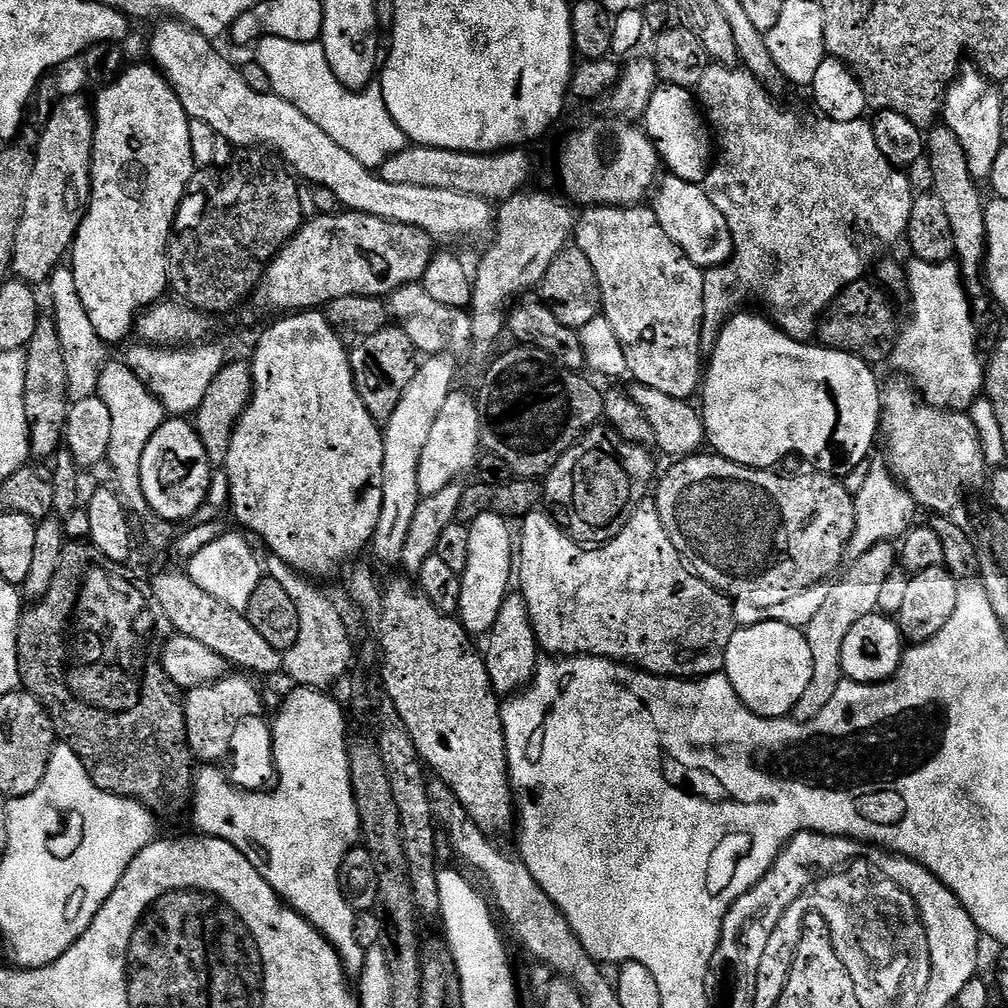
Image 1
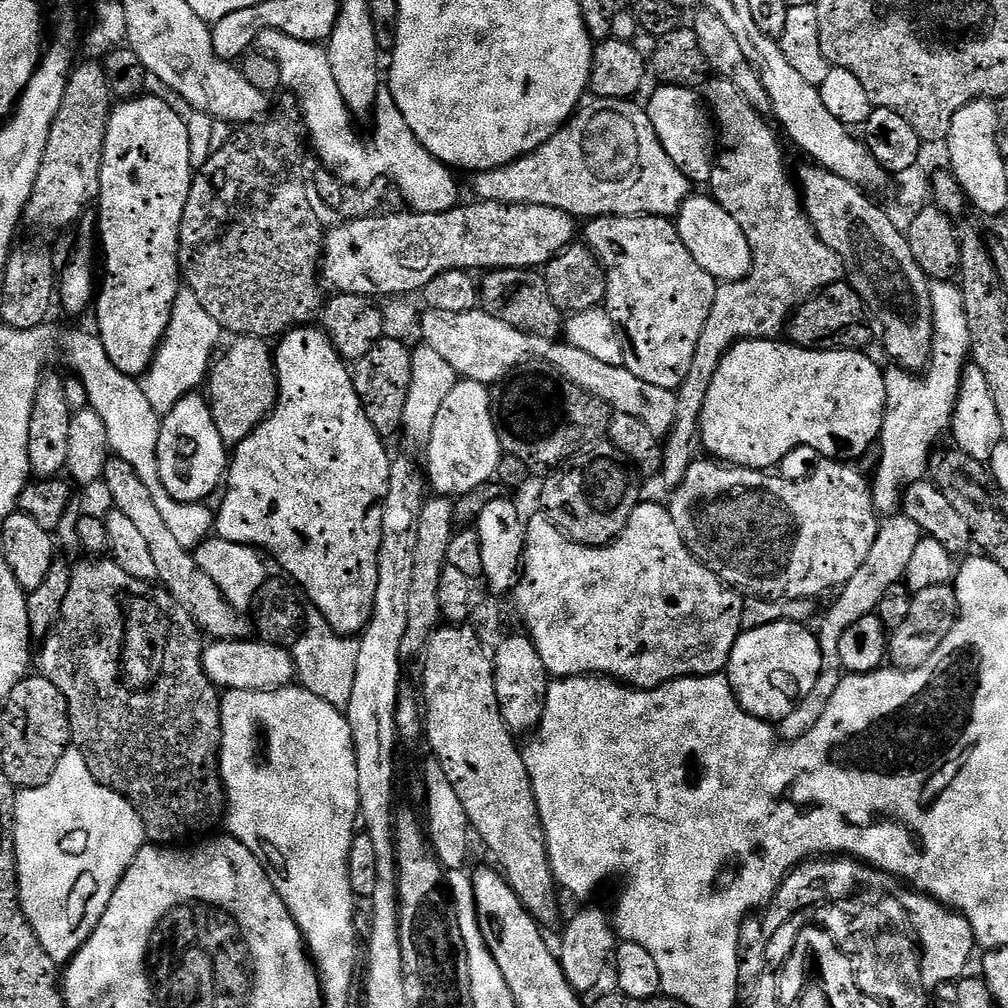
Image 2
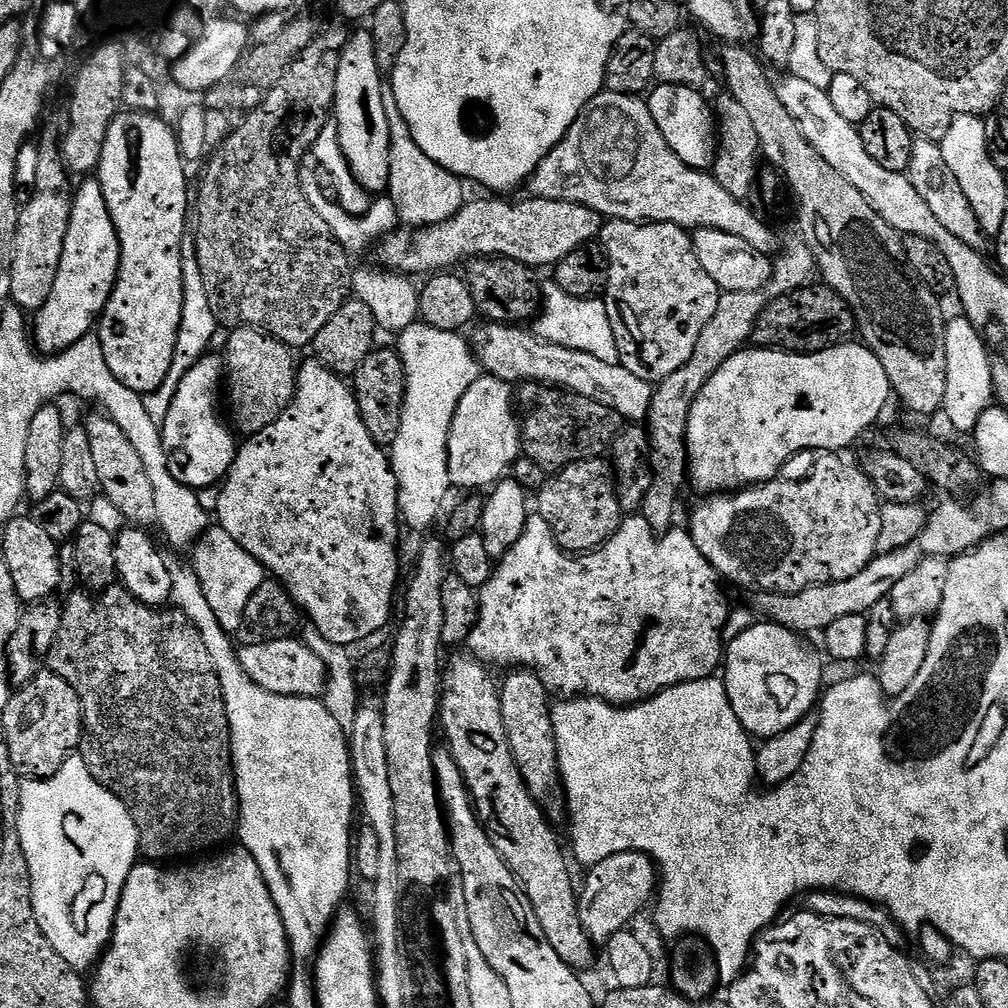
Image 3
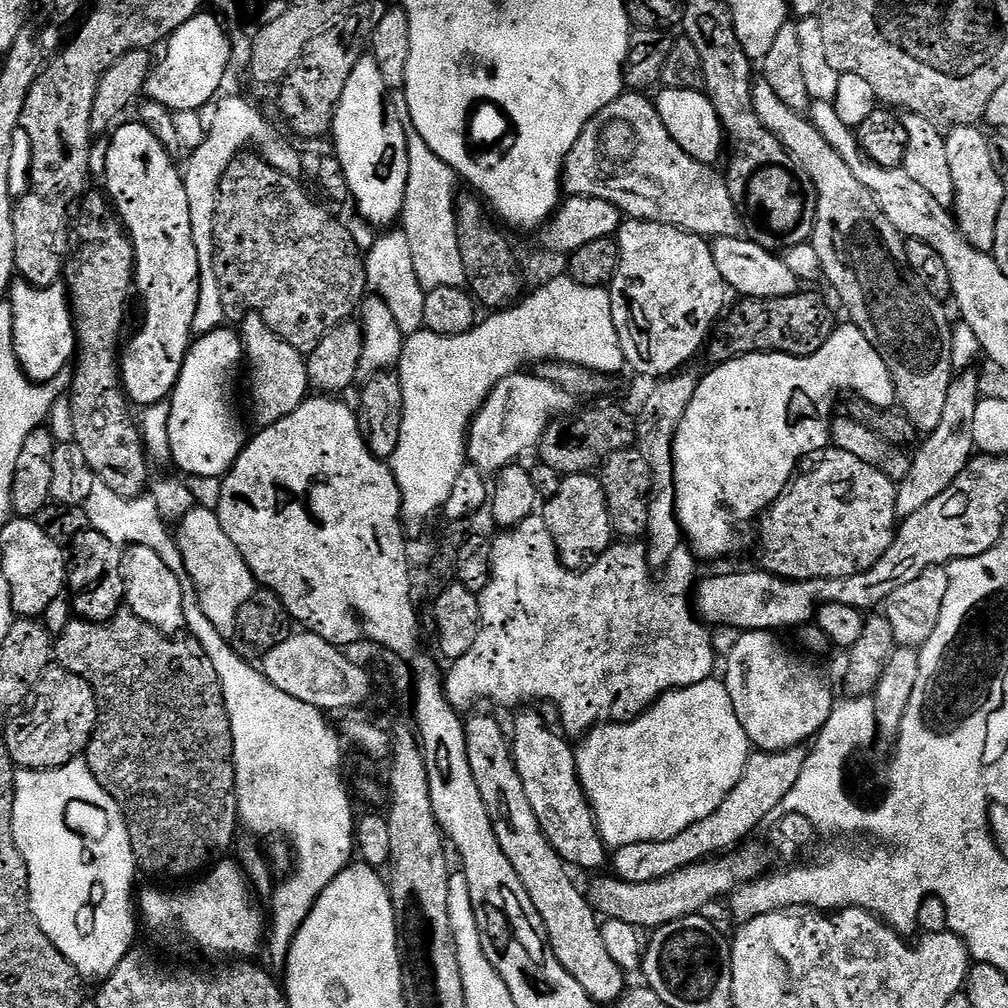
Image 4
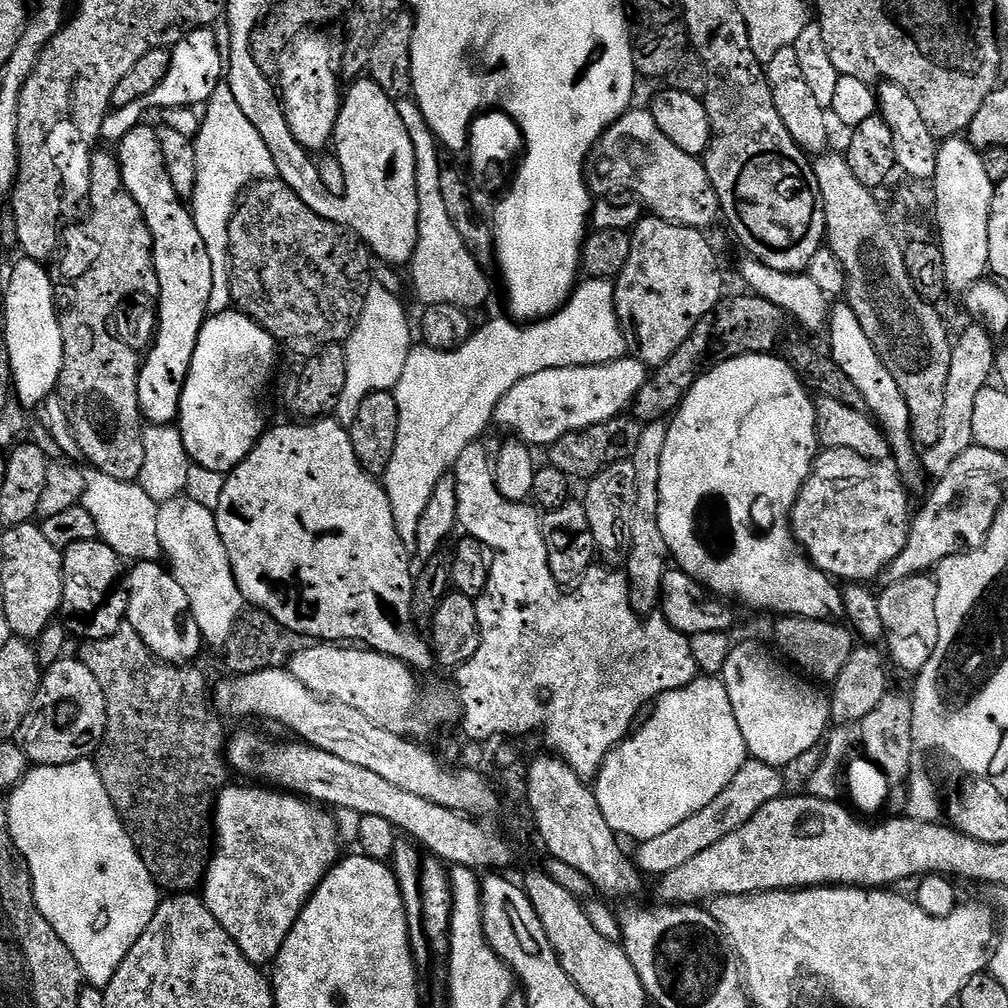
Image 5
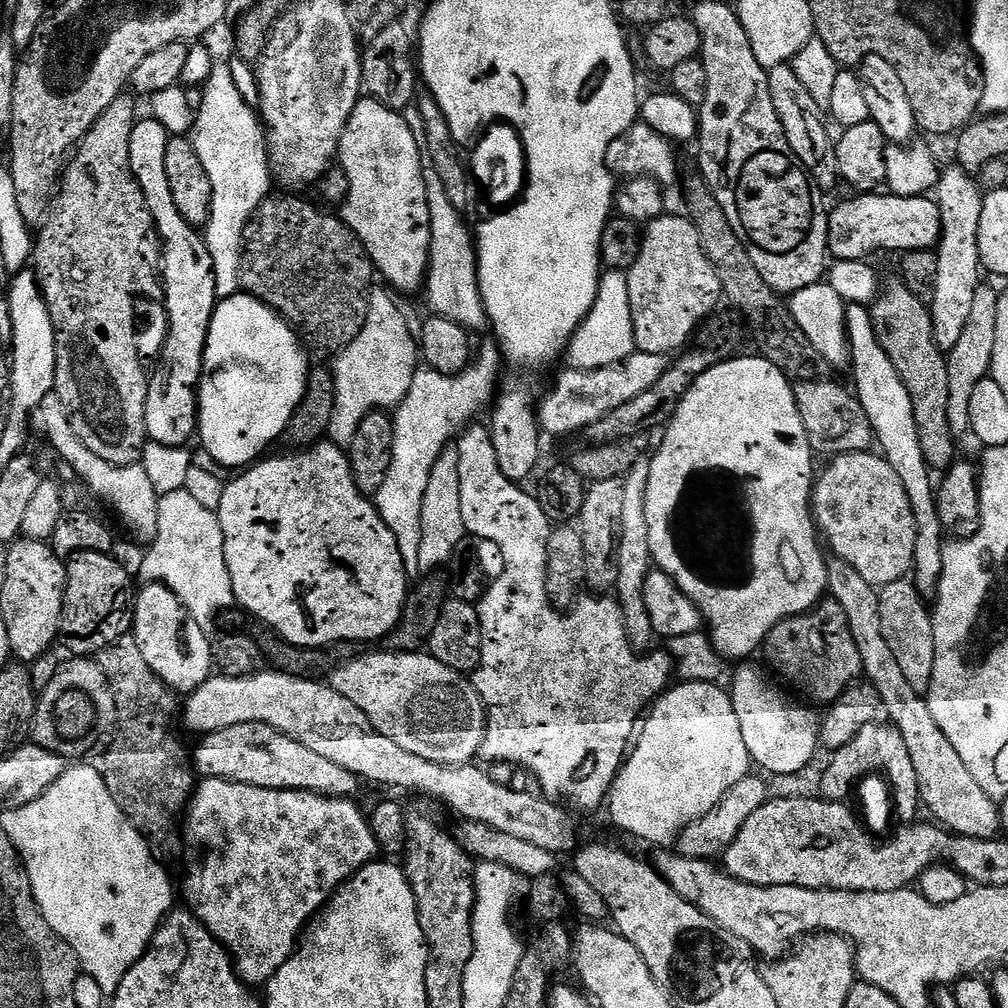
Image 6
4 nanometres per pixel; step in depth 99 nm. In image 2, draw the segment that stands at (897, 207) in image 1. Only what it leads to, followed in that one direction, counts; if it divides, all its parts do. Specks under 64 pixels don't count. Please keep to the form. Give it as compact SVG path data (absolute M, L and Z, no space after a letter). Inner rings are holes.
M709 79L708 83L703 85L702 96L706 101L707 111L714 121L715 131L718 133L718 155L712 167L710 195L720 203L722 210L726 210L726 214L730 214L730 218L734 218L734 222L738 222L742 234L746 234L752 251L752 269L746 278L730 280L717 287L714 306L710 306L710 318L706 318L706 326L702 326L702 334L698 337L698 346L694 346L694 362L690 362L690 374L686 374L679 388L675 389L678 414L674 418L674 426L663 441L662 481L664 480L668 490L674 490L680 485L682 478L686 478L686 470L690 470L693 460L697 459L702 406L706 406L706 394L710 394L710 382L714 382L714 374L718 374L718 366L724 355L741 340L777 339L785 331L792 313L801 304L823 292L826 286L841 283L845 275L838 254L830 250L826 242L818 239L814 226L804 213L802 197L793 177L792 180L788 177L788 168L784 165L781 137L771 123L768 125L764 121L765 113L750 106L750 102L746 102L746 98L742 98L739 90L728 80Z

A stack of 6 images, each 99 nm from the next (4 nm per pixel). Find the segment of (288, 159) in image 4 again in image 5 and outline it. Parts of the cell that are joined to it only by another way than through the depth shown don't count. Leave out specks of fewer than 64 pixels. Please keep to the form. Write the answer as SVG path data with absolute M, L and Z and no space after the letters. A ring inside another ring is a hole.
M221 82L206 103L200 122L200 133L195 138L197 154L197 186L190 199L190 211L206 242L214 286L210 290L208 311L211 315L229 311L232 302L232 273L228 258L228 227L232 215L249 188L258 180L276 176L274 161L254 125L242 114L230 86Z

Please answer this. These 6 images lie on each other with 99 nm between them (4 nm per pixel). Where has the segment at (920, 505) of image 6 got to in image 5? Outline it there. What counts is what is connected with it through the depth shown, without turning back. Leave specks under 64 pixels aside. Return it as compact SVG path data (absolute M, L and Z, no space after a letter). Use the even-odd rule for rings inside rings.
M841 306L830 316L832 328L832 349L830 355L834 363L846 370L846 378L862 390L862 398L866 398L868 412L874 417L877 424L884 429L884 435L892 446L891 459L894 467L905 481L911 482L922 476L922 464L918 459L918 448L912 438L910 426L910 410L906 406L906 398L902 398L902 390L898 390L898 382L894 382L894 374L886 370L886 366L878 358L870 338L866 338L866 330L860 328L856 316L851 308Z

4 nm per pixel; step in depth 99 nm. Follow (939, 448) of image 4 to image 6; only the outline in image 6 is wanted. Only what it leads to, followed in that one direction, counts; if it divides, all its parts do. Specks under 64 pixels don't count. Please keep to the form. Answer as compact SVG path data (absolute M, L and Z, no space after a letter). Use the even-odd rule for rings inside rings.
M981 286L976 289L974 303L970 309L970 318L966 318L966 326L962 326L962 338L958 338L958 346L954 346L947 353L948 361L948 418L949 425L967 425L967 407L970 394L974 386L982 382L992 371L994 358L994 338L998 330L998 302L997 289Z

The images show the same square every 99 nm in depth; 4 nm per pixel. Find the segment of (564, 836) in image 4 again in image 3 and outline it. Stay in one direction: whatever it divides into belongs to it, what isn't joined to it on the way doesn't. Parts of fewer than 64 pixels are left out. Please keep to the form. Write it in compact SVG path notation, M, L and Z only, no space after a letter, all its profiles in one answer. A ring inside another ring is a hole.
M512 670L499 685L502 722L506 726L506 738L514 754L514 762L528 787L528 793L544 809L549 821L563 821L566 816L566 797L560 779L558 746L552 721L553 701L548 687L532 670Z

